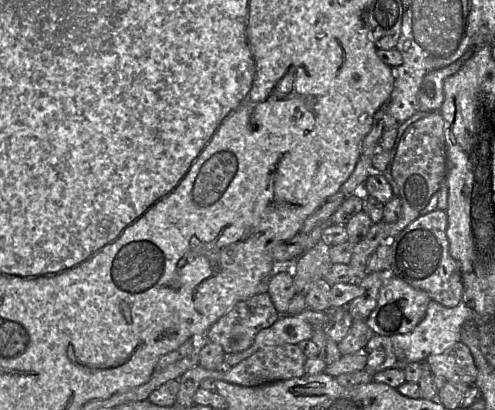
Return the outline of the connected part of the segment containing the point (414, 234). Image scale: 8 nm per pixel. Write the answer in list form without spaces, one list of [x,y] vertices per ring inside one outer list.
[[[443,210],[419,216],[390,243],[388,275],[396,276],[412,287],[424,290],[432,301],[445,307],[455,307],[462,300],[463,283],[459,263],[451,256],[446,235],[447,214]]]

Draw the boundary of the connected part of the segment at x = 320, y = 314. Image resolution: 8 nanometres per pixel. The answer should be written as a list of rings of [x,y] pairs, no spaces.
[[[305,309],[297,315],[281,315],[274,324],[257,333],[248,349],[235,354],[225,353],[223,360],[233,367],[264,347],[311,340],[314,331],[324,328],[327,322],[328,316],[324,311]]]

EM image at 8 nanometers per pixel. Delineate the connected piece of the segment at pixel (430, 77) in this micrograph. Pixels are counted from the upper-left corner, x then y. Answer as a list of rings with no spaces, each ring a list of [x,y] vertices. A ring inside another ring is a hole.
[[[472,48],[452,64],[425,75],[417,96],[418,111],[433,112],[440,110],[444,100],[443,86],[445,79],[458,72],[474,51],[475,49]]]

